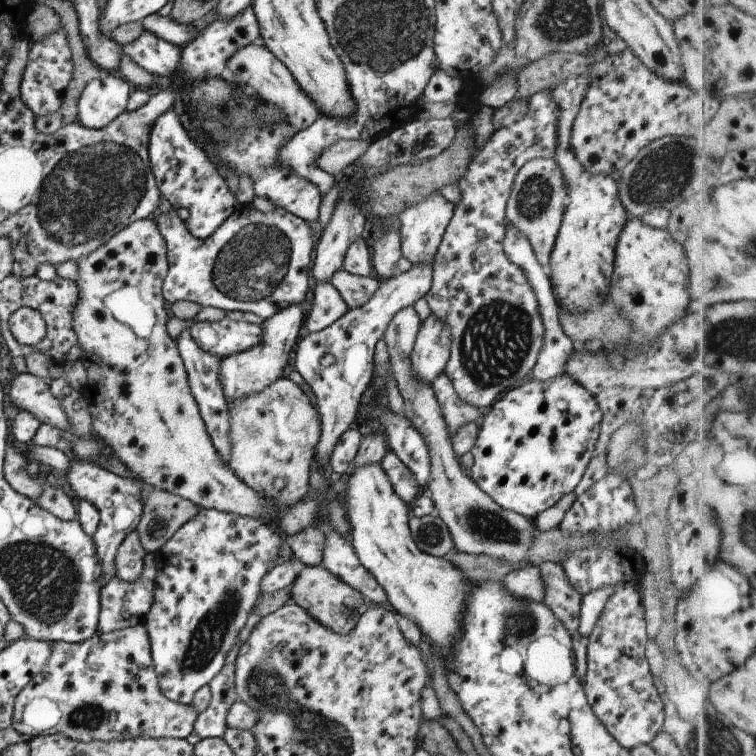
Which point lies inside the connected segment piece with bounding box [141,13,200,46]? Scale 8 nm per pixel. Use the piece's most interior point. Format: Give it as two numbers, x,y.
167,28

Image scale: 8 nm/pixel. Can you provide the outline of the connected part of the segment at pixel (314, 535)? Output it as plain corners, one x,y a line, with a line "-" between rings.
316,526
306,527
289,537
290,548
301,566
320,565
324,554
324,532

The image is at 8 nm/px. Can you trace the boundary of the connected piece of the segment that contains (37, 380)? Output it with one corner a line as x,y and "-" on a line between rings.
28,372
17,374
11,382
9,396
20,411
30,412
41,423
60,429
65,435
70,430
68,416
50,391
49,381

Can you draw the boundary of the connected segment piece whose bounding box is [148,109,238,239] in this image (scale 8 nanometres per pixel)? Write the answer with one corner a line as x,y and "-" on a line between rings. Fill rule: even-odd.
173,109
164,112
154,123
148,143
149,161
161,196
174,209
188,208
190,217
186,221
192,236
206,238
230,216
237,207
236,194
232,192
209,152
197,146
192,136
180,122

